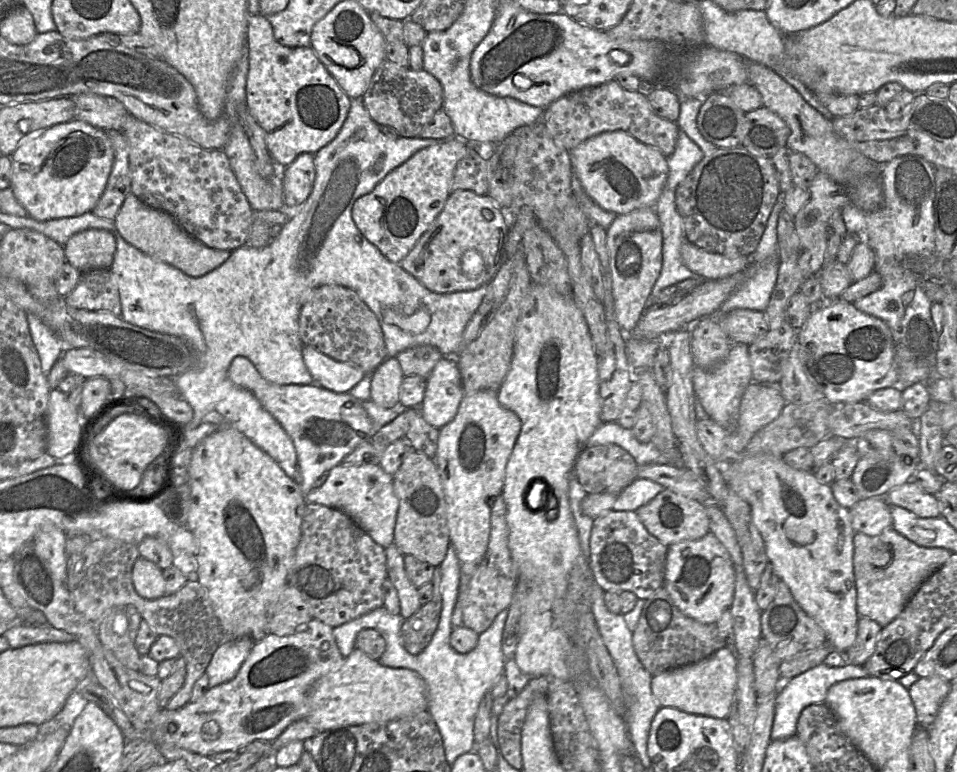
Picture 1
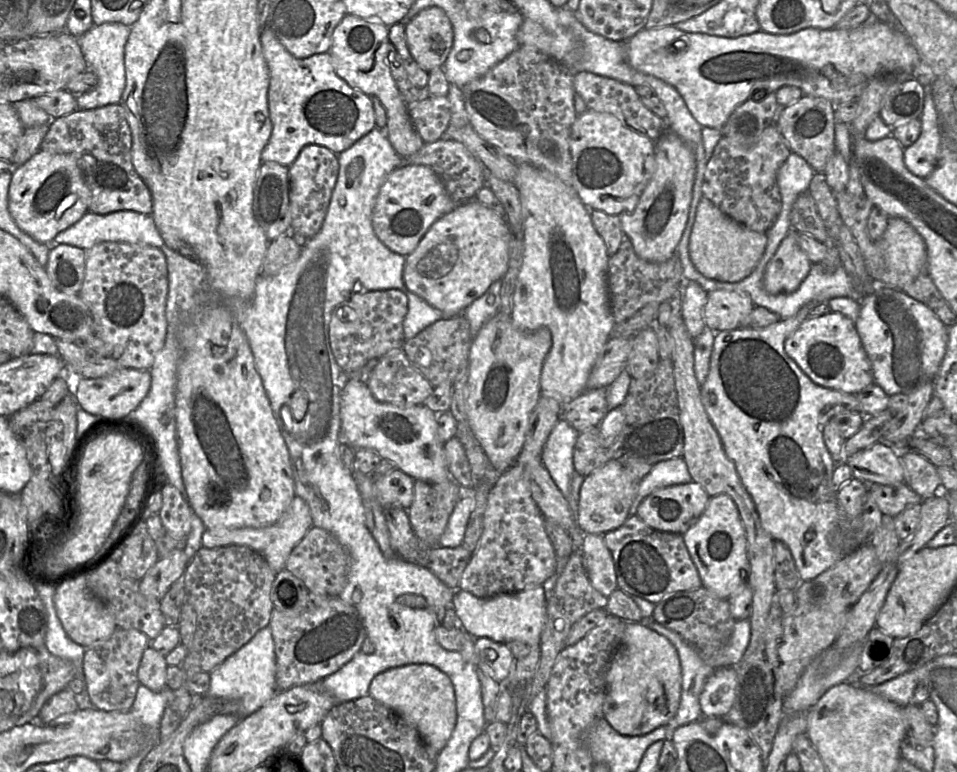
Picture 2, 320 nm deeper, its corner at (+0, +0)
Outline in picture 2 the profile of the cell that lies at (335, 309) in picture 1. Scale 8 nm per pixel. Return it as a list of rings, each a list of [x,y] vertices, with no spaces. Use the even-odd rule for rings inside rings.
[[[397,289],[354,293],[340,303],[331,314],[329,340],[344,374],[361,371],[371,359],[379,359],[393,349],[403,348],[406,341],[403,323],[407,311],[407,297]]]

